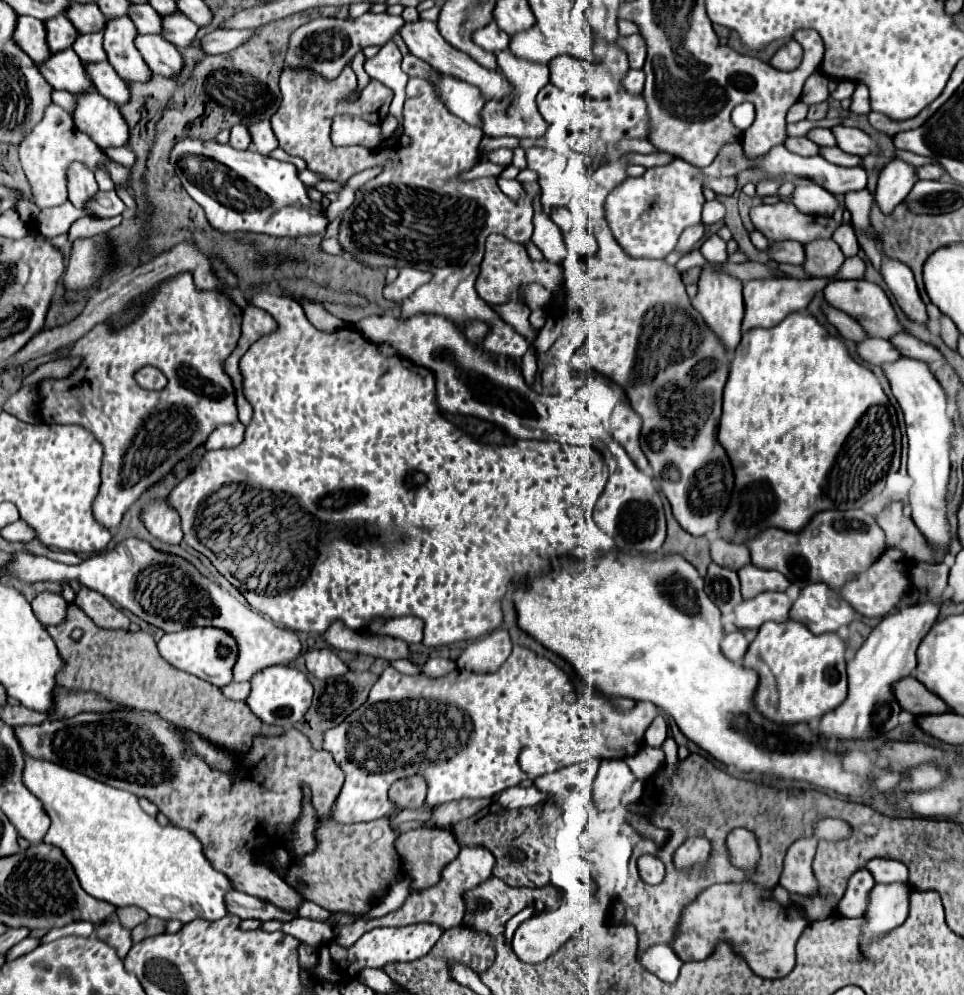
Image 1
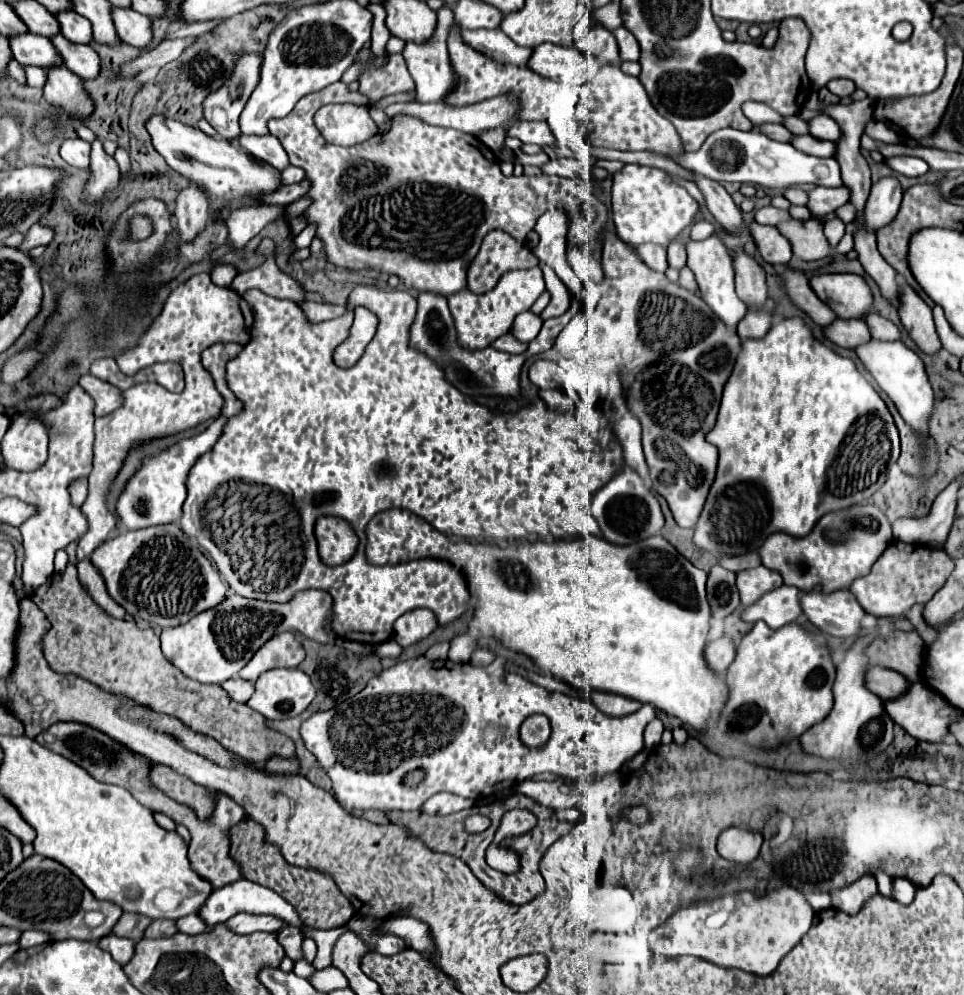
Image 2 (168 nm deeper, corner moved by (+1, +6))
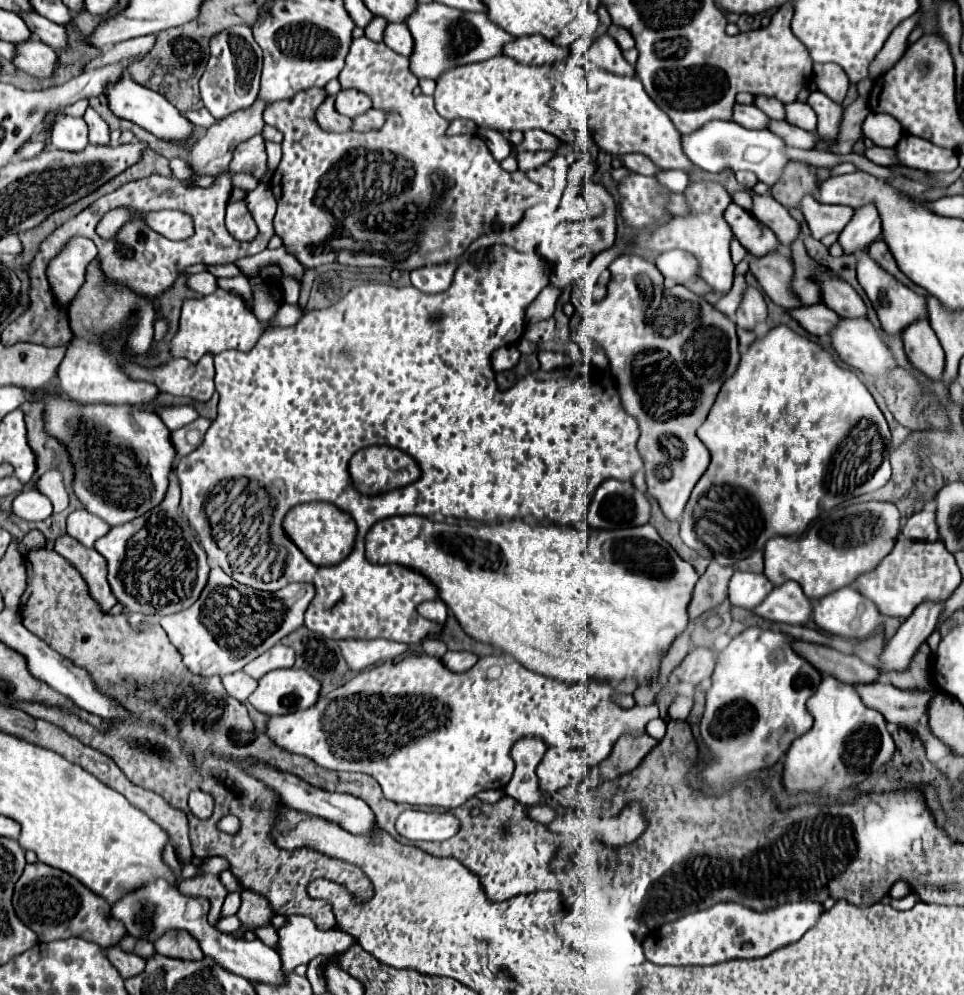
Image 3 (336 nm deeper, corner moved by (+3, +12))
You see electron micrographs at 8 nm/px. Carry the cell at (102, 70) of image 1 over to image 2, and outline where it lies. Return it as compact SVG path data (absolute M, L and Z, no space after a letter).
M61 33L51 37L59 55L63 55L63 65L71 69L81 79L95 79L99 75L99 55L89 45L77 45L67 41Z

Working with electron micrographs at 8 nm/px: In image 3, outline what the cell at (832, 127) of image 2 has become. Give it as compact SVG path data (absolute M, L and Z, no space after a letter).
M801 101L789 103L789 105L785 105L785 111L787 111L787 121L791 125L797 125L805 131L815 131L817 129L817 115L807 103L801 103Z

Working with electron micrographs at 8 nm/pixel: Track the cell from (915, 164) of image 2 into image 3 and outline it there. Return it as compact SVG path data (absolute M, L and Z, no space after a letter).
M871 147L865 151L865 157L869 161L873 161L875 165L883 165L883 167L895 167L899 165L899 159L897 159L897 151L895 149L885 149L885 147Z

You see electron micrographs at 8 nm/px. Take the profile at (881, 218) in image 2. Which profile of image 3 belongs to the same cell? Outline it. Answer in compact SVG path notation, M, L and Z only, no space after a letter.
M867 203L859 209L855 209L853 219L849 225L841 231L839 243L843 245L845 253L865 251L881 233L881 217L873 203Z

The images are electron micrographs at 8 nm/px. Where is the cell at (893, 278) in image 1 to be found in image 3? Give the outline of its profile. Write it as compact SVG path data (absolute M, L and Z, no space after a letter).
M921 317L919 321L913 321L909 327L903 329L903 343L905 343L909 361L919 371L929 375L931 379L941 377L945 367L945 361L943 361L945 353L935 331L931 329L925 317Z

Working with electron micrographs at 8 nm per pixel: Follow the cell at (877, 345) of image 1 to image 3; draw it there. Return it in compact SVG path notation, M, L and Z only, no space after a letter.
M807 305L807 307L801 307L801 309L793 309L789 311L791 317L795 317L803 329L807 329L811 335L829 335L837 323L841 321L841 317L829 309L827 305Z

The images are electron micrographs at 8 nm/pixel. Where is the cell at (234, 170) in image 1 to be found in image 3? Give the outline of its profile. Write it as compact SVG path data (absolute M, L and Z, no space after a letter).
M125 73L121 77L121 81L113 83L113 87L107 89L107 99L109 99L109 109L121 117L121 119L129 119L137 125L141 125L145 131L157 135L159 139L163 141L175 141L175 143L187 143L191 139L191 133L193 133L193 125L191 121L181 115L163 95L151 91L151 89L145 89L137 83L131 81L131 77Z

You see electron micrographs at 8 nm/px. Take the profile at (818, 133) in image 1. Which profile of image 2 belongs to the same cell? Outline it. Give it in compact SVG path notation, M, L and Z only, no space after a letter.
M799 115L783 117L783 125L785 125L791 133L795 133L795 135L805 135L805 133L809 133L809 131L807 131L807 123L805 123Z

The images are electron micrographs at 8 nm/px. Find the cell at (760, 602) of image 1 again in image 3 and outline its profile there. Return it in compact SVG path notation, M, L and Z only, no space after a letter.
M785 581L775 587L765 601L753 609L753 613L775 623L805 625L811 615L811 601L805 597L799 583Z

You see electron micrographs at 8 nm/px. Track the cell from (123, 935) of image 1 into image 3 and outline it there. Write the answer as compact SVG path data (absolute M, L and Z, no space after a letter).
M111 945L105 949L107 959L117 967L117 971L121 973L121 977L133 977L137 973L141 973L141 969L145 967L145 959L141 959L135 953L125 953L123 949L119 949L119 945Z

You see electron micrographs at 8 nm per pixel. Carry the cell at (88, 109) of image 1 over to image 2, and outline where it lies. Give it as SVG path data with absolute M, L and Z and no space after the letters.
M65 65L47 71L43 97L47 103L63 109L71 119L85 119L93 111L93 101L83 91L83 81L67 71Z

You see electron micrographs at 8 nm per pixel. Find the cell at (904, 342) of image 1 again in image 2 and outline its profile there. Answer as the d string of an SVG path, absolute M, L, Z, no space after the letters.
M873 313L867 315L867 319L863 319L871 331L871 337L873 339L881 339L881 341L899 341L899 329L889 321L889 319L883 319L881 315Z

